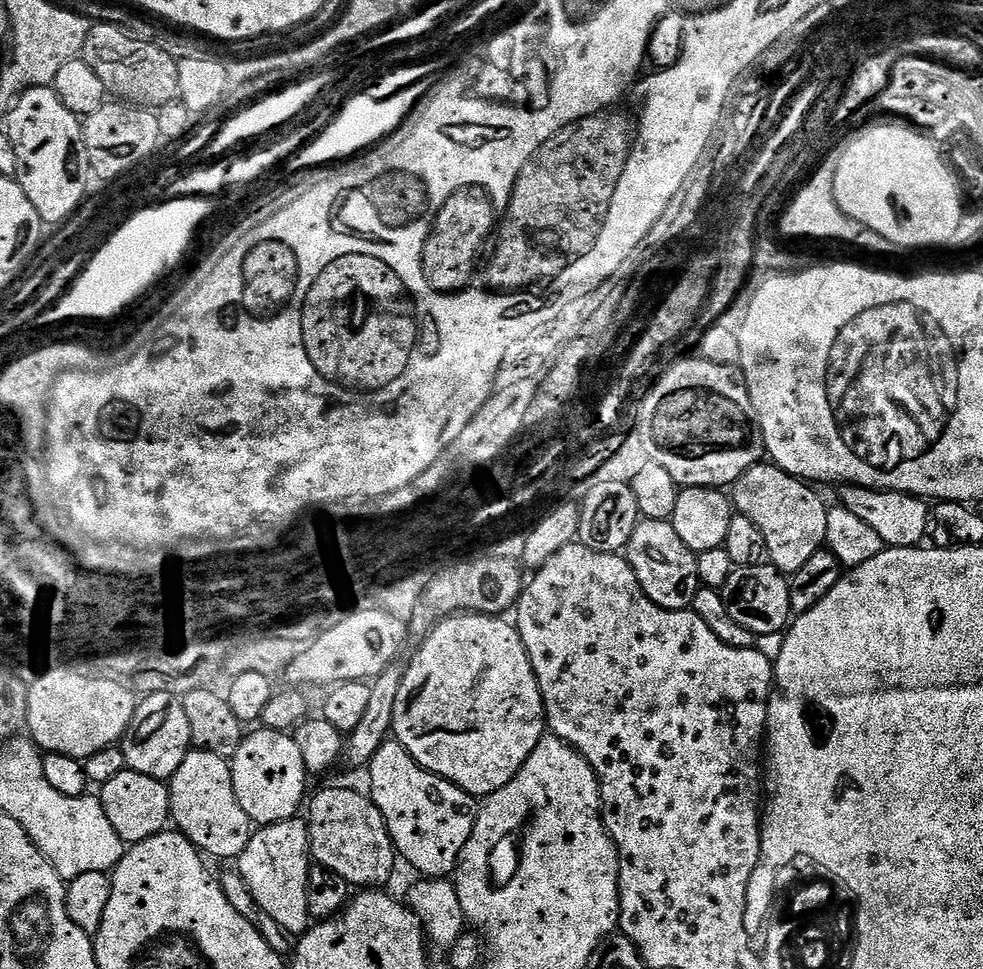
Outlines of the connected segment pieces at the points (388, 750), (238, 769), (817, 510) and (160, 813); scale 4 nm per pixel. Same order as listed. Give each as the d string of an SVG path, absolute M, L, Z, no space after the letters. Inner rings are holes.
M390 738L366 769L370 795L382 814L399 859L404 860L421 877L448 878L474 830L477 805L473 797L438 774L427 772L396 739Z
M261 727L260 732L249 731L242 746L232 757L232 781L234 794L238 794L238 806L246 810L253 825L277 824L293 819L305 803L304 787L310 774L302 762L295 739L287 731ZM304 800L304 801L303 801Z
M771 462L755 464L742 478L731 485L730 499L735 511L750 518L766 542L766 556L778 571L791 574L802 570L802 565L825 547L826 518L829 505L797 476L783 472Z
M125 770L115 778L110 778L110 782L99 785L98 799L102 810L106 810L106 818L110 818L110 826L118 830L118 838L122 838L125 845L131 846L146 842L169 827L172 803L168 790L169 785L165 781Z

